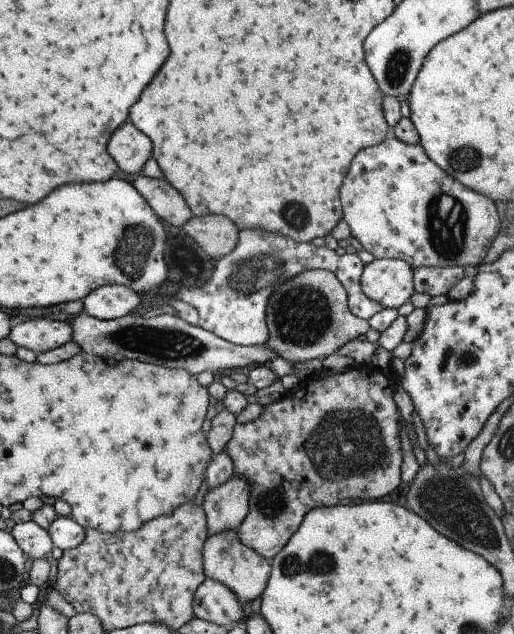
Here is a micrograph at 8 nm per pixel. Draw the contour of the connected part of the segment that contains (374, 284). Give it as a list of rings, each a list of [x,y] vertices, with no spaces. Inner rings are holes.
[[[374,258],[362,268],[360,287],[383,309],[396,309],[414,293],[412,268],[399,258]]]

